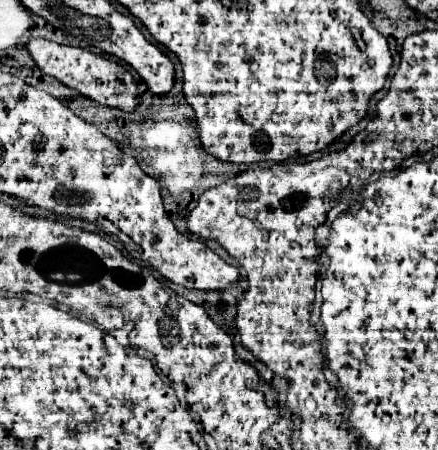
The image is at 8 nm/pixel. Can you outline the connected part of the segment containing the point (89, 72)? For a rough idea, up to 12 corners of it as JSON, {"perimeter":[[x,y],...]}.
{"perimeter":[[35,38],[37,66],[123,112],[139,104],[129,70],[107,56]]}

